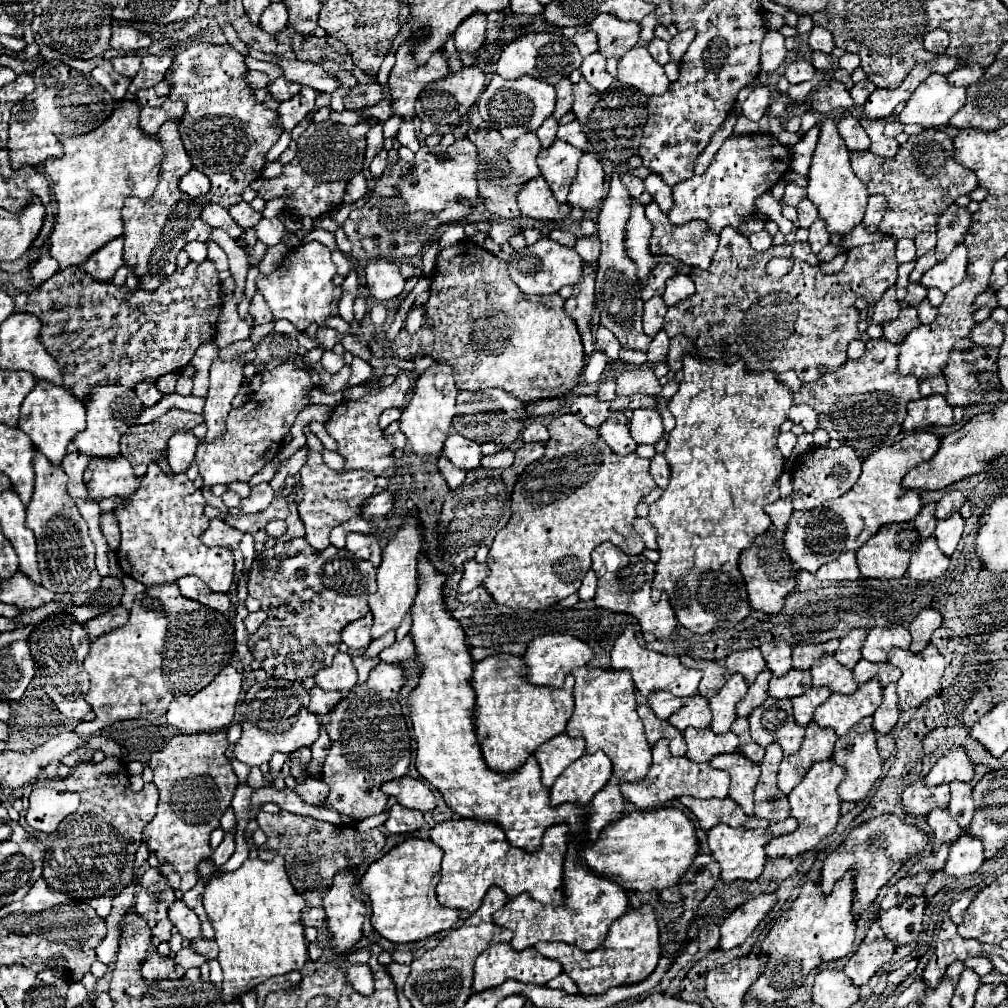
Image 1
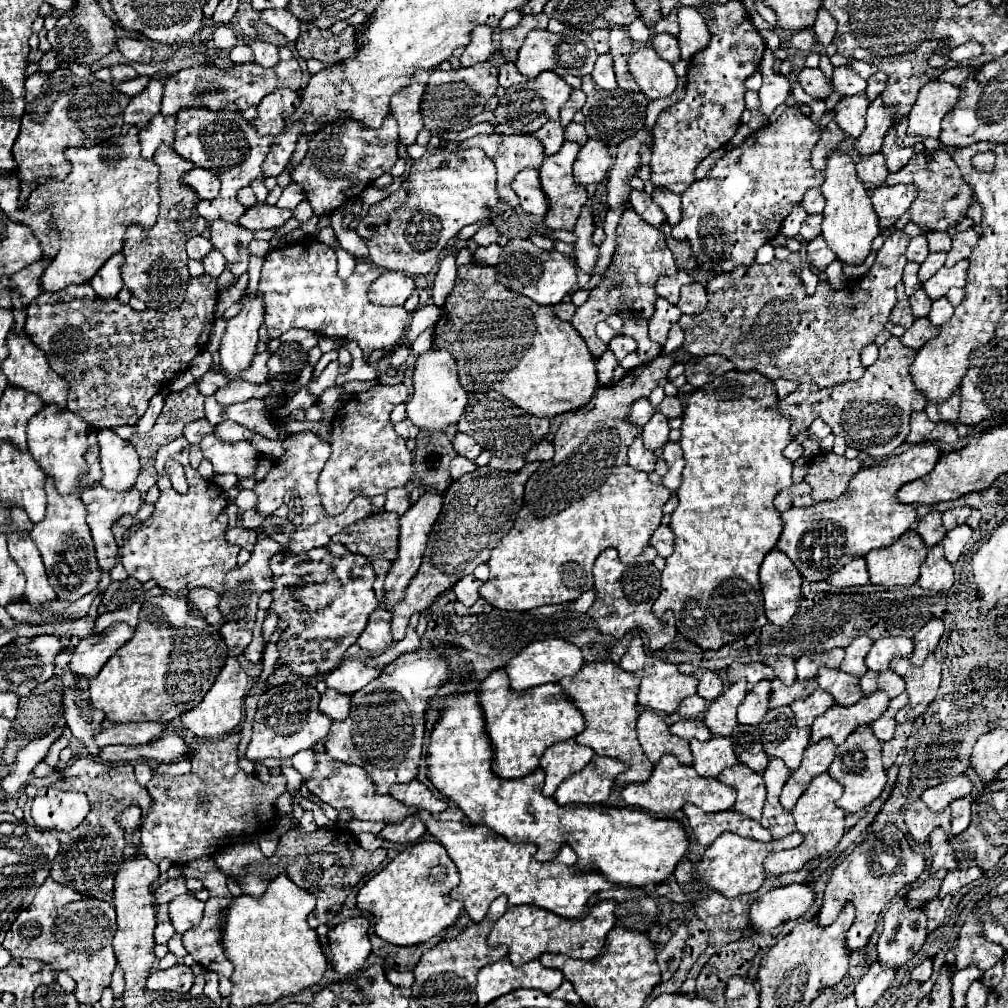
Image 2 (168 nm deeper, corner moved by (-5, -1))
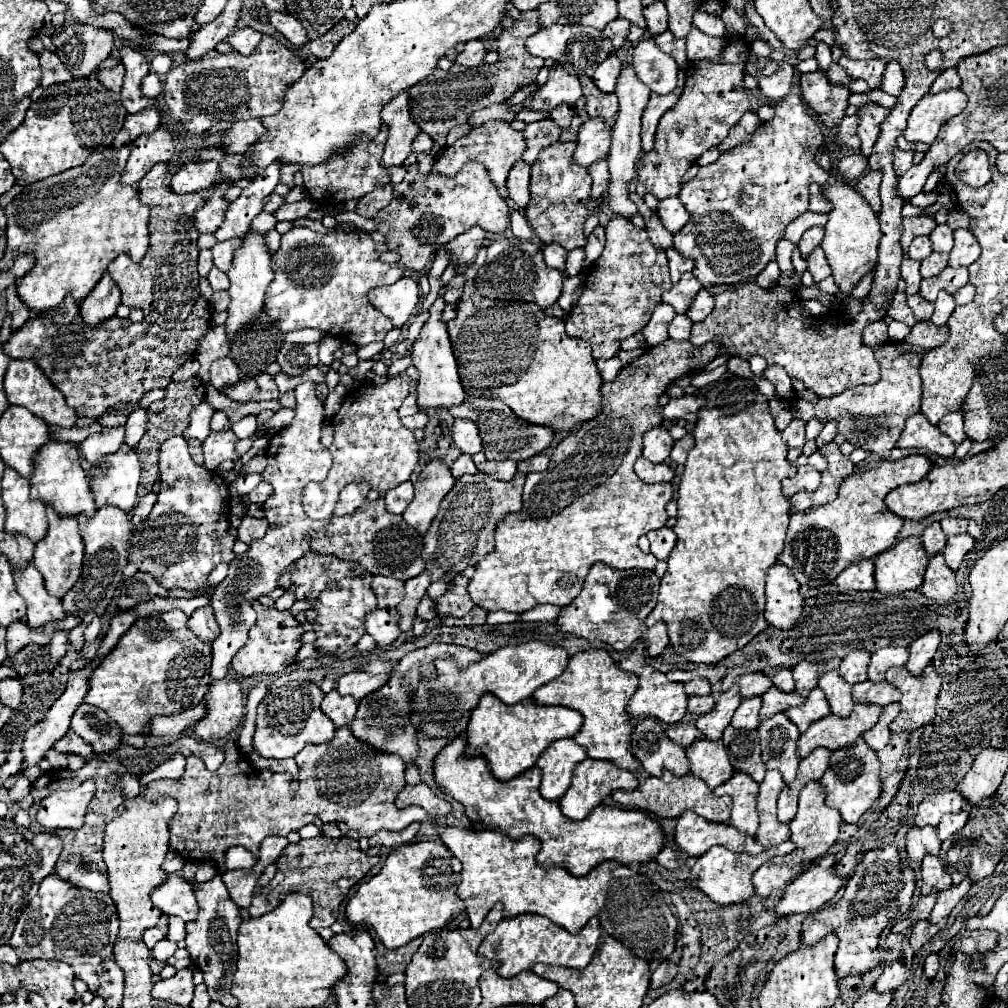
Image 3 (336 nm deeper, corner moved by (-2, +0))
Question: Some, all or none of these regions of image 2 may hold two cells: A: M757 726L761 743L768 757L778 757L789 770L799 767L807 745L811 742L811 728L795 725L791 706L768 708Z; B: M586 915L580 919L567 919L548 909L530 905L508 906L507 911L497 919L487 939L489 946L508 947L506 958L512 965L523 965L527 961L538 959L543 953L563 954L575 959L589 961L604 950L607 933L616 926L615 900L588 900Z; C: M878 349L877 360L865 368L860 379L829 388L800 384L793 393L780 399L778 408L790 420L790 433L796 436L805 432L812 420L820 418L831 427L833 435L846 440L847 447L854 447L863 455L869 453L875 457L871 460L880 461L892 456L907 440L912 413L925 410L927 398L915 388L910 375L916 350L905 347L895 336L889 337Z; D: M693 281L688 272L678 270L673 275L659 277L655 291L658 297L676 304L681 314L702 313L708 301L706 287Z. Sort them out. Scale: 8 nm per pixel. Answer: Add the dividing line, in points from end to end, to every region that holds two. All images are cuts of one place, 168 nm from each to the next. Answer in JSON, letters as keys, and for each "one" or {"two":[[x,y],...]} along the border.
{"A":"one","B":"one","C":"one","D":{"two":[[692,282],[685,284],[679,290],[677,303]]}}

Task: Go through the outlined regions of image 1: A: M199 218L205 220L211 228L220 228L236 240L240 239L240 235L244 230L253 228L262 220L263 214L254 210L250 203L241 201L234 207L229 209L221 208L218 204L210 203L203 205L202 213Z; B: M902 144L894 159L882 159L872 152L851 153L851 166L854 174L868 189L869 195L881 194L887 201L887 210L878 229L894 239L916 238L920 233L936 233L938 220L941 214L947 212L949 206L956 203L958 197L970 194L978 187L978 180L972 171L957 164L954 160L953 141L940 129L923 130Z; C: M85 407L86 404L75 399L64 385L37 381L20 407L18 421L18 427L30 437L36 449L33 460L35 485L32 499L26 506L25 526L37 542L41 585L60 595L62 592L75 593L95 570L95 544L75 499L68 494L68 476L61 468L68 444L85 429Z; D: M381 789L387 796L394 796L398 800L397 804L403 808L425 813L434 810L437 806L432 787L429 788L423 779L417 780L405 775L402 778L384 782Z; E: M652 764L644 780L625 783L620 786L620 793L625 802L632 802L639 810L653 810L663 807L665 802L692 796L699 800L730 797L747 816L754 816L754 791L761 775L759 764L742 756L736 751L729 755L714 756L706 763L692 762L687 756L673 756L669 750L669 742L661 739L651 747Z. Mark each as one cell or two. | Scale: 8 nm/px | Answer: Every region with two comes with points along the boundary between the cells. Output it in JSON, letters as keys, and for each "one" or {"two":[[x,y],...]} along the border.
{"A":{"two":[[229,209],[229,215],[244,229]]},"B":"one","C":{"two":[[36,450],[41,452],[56,466],[60,465]]},"D":"one","E":{"two":[[709,762],[712,767],[723,770],[729,777],[728,796]]}}

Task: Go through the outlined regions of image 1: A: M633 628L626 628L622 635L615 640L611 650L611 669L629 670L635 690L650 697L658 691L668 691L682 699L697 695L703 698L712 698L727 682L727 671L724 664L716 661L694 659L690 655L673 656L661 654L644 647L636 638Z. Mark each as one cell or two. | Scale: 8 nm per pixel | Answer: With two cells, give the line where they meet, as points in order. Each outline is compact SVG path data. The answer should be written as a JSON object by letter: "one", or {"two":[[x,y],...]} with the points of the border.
{"A":{"two":[[679,657],[679,661],[683,665],[694,668],[701,674],[696,694]]}}

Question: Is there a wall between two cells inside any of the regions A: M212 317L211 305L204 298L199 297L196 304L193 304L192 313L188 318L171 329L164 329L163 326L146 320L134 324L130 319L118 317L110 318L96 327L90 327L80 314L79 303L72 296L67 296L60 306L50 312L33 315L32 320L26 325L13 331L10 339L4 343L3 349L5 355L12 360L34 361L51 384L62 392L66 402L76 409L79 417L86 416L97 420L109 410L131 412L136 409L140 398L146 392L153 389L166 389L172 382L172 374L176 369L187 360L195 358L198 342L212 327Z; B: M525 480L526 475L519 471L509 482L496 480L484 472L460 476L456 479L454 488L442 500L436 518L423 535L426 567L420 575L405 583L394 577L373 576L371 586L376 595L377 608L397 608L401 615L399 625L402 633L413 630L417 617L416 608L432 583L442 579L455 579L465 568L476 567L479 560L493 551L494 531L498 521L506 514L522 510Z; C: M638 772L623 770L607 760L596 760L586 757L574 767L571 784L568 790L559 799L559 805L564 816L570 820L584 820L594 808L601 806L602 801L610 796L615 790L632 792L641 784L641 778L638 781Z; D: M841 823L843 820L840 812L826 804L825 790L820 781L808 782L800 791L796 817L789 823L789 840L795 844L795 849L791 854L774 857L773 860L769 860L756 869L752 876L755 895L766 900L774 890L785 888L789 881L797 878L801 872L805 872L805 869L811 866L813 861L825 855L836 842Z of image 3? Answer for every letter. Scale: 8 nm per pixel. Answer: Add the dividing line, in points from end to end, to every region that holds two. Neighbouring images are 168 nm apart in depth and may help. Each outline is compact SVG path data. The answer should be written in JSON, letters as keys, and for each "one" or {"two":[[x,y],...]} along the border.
{"A":"one","B":{"two":[[405,583],[403,598],[394,606]]},"C":"one","D":"one"}

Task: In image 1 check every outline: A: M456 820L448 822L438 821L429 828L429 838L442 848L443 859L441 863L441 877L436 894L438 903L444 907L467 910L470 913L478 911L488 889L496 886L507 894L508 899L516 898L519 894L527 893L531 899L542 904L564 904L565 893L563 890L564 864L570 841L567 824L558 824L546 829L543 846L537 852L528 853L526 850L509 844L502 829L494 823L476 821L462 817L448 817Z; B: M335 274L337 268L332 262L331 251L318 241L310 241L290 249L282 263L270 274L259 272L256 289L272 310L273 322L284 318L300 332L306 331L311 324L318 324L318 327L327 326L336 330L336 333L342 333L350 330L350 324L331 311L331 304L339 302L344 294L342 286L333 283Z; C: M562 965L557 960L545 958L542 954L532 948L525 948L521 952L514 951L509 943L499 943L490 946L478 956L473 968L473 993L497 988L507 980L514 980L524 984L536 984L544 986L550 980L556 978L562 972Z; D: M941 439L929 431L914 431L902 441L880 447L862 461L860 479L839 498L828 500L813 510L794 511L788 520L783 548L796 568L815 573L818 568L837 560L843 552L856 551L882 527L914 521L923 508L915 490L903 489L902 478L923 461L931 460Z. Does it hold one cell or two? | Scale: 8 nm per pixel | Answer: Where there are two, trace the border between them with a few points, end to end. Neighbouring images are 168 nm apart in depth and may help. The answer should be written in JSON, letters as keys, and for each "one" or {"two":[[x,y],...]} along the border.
{"A":"one","B":"one","C":"one","D":"one"}

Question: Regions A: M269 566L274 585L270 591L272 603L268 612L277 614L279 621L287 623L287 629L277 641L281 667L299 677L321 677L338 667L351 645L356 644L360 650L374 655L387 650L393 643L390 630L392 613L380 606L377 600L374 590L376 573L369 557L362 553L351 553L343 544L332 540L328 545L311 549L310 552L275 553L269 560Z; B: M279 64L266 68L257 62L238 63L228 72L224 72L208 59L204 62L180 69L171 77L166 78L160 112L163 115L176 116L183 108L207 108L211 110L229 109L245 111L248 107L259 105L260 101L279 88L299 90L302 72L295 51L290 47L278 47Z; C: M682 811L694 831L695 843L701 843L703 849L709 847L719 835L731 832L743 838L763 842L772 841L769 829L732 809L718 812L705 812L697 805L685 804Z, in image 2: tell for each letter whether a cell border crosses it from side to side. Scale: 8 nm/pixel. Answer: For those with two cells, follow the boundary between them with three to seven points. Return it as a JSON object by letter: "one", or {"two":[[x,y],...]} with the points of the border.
{"A":{"two":[[379,607],[368,616],[364,628],[355,640],[356,643]]},"B":"one","C":"one"}

